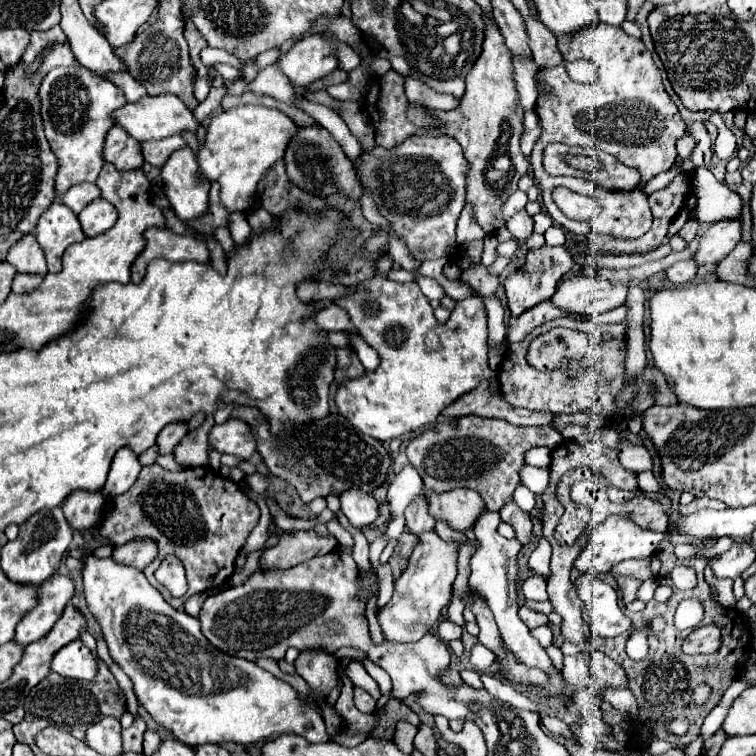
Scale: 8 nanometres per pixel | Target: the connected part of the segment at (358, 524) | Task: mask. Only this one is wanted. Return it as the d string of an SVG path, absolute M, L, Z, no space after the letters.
M349 490L349 492L341 494L341 512L347 516L351 526L355 526L359 530L363 530L363 528L375 530L375 520L379 518L379 502L371 494L365 494L361 490Z

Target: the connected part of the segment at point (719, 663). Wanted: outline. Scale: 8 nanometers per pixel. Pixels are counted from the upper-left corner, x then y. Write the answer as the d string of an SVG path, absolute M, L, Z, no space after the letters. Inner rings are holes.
M705 562L697 564L697 576L699 576L699 586L691 592L681 592L677 588L673 598L667 602L667 604L659 604L655 600L651 600L647 604L647 608L637 616L637 626L635 628L647 628L647 638L649 638L649 654L645 660L641 662L633 662L627 654L625 654L625 642L629 636L617 636L617 638L597 638L593 642L595 650L611 656L615 662L619 662L625 672L627 672L627 686L629 690L633 692L633 696L637 698L637 704L639 704L639 720L633 722L633 732L641 734L641 738L637 742L629 742L631 748L641 748L645 742L651 742L651 740L667 740L667 742L673 742L677 744L679 736L671 736L667 734L665 730L657 730L657 724L665 718L675 718L675 716L683 716L689 720L689 732L687 736L681 736L681 742L679 746L685 746L689 742L693 742L697 738L697 732L705 720L705 716L719 704L723 692L729 688L729 684L733 684L741 672L743 672L743 652L747 652L749 648L749 640L753 640L751 636L751 628L749 628L749 622L747 618L741 614L741 618L733 612L733 608L723 608L721 604L717 604L713 598L711 598L711 592L707 590L707 584L703 580L703 568L705 568ZM691 596L699 596L701 600L705 600L705 620L703 624L721 624L721 632L723 632L723 644L721 648L711 654L711 656L687 656L681 652L681 642L683 642L683 632L675 632L675 626L673 626L673 614L675 614L675 608L679 604L679 600L683 598L691 598ZM655 616L663 616L665 622L667 622L667 628L659 634L651 634L651 628L649 628L649 622L655 618ZM699 684L709 684L711 686L711 696L705 704L693 704L693 690L699 686Z

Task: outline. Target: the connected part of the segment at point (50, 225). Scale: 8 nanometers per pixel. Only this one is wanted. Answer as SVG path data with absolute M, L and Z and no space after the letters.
M55 200L47 208L47 212L43 212L43 216L37 222L35 234L37 234L39 244L45 250L49 272L59 272L61 256L65 248L85 238L81 224L77 220L77 214L71 212L71 208L67 208L59 200Z

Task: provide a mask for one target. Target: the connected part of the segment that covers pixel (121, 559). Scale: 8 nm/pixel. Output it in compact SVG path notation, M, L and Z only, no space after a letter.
M135 540L135 542L129 542L129 544L117 546L113 550L113 560L115 562L133 566L137 570L147 568L153 562L155 556L157 556L157 546L151 540Z

